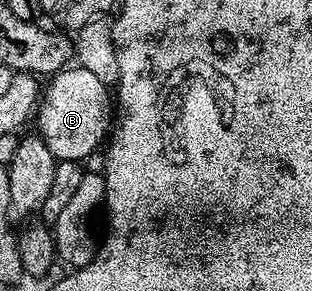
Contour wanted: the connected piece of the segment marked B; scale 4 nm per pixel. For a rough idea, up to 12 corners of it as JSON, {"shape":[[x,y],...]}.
{"shape":[[80,65],[50,78],[35,113],[57,161],[106,138],[108,88]]}

